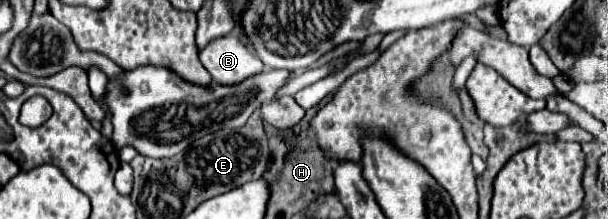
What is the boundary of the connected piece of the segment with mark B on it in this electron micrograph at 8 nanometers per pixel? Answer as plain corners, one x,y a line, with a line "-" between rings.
236,35
220,37
208,45
200,51
200,61
218,85
242,83
242,79
264,71
262,61

